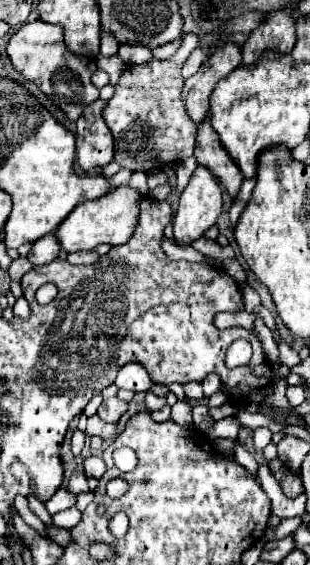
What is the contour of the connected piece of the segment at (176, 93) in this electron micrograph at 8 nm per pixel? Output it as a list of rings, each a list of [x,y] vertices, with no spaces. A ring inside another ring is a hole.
[[[184,34],[180,50],[168,60],[150,60],[150,64],[128,66],[116,84],[114,96],[108,100],[102,116],[114,136],[114,160],[132,172],[154,172],[170,164],[182,162],[192,156],[196,140],[196,124],[190,120],[186,106],[182,104],[180,68],[184,58],[198,46],[196,34]],[[164,154],[170,154],[172,162],[160,162]]]

